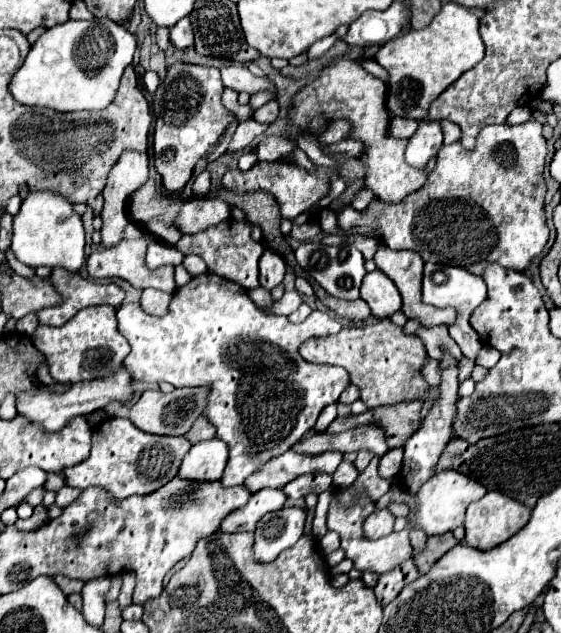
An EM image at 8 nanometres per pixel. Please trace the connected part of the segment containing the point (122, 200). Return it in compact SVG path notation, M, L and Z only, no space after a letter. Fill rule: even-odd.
M123 151L121 157L117 159L115 167L109 171L109 177L107 177L107 185L103 189L103 199L105 199L105 205L103 205L103 213L101 213L101 219L103 219L103 229L101 229L101 247L111 247L111 245L117 245L121 239L123 239L123 229L125 225L131 223L129 219L129 213L127 213L127 201L131 197L131 193L135 189L139 189L149 177L149 159L147 159L147 153L139 153L139 151Z

